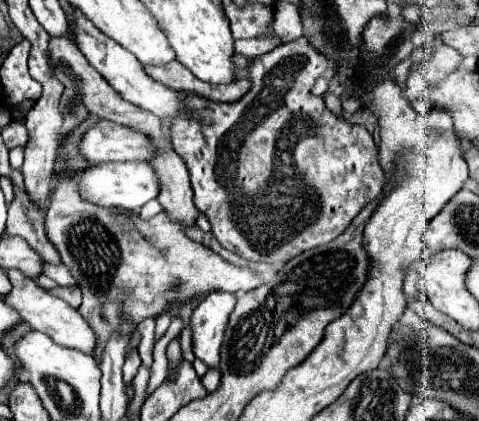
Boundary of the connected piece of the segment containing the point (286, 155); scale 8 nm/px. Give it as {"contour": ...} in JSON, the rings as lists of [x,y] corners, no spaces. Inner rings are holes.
{"contour":[[[305,38],[283,44],[259,58],[253,60],[253,70],[251,70],[251,90],[237,102],[233,104],[219,104],[219,102],[211,102],[205,98],[199,98],[195,94],[187,94],[187,92],[179,92],[183,98],[189,100],[191,108],[193,108],[193,118],[175,118],[173,120],[173,128],[171,128],[171,144],[173,150],[183,158],[183,162],[187,164],[189,170],[189,178],[191,178],[191,186],[195,192],[195,206],[207,216],[209,224],[211,224],[211,232],[213,236],[219,240],[219,244],[251,262],[269,262],[269,264],[285,264],[289,258],[299,256],[301,252],[309,250],[309,248],[317,248],[321,244],[331,242],[335,236],[339,236],[347,224],[353,222],[353,218],[361,212],[361,208],[365,204],[369,204],[371,200],[375,200],[379,196],[379,190],[383,186],[383,170],[377,164],[377,146],[373,142],[373,136],[357,124],[347,122],[341,116],[335,116],[333,112],[327,110],[325,102],[321,96],[313,96],[309,88],[313,88],[315,80],[319,76],[323,76],[323,72],[327,70],[327,58],[321,56],[313,46],[309,46],[309,42]]]}

